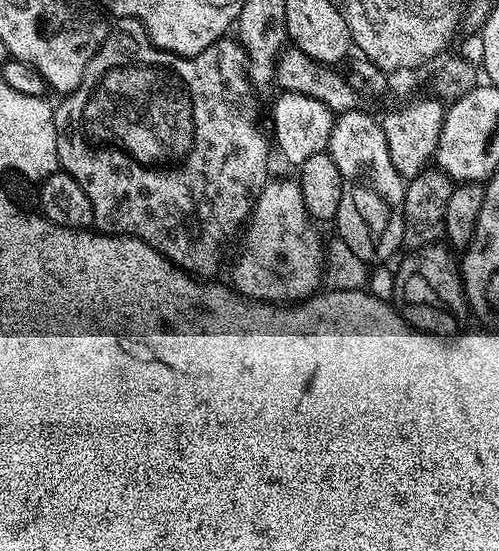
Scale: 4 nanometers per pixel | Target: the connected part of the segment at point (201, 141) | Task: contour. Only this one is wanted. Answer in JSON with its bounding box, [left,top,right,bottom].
[54,16,270,278]

